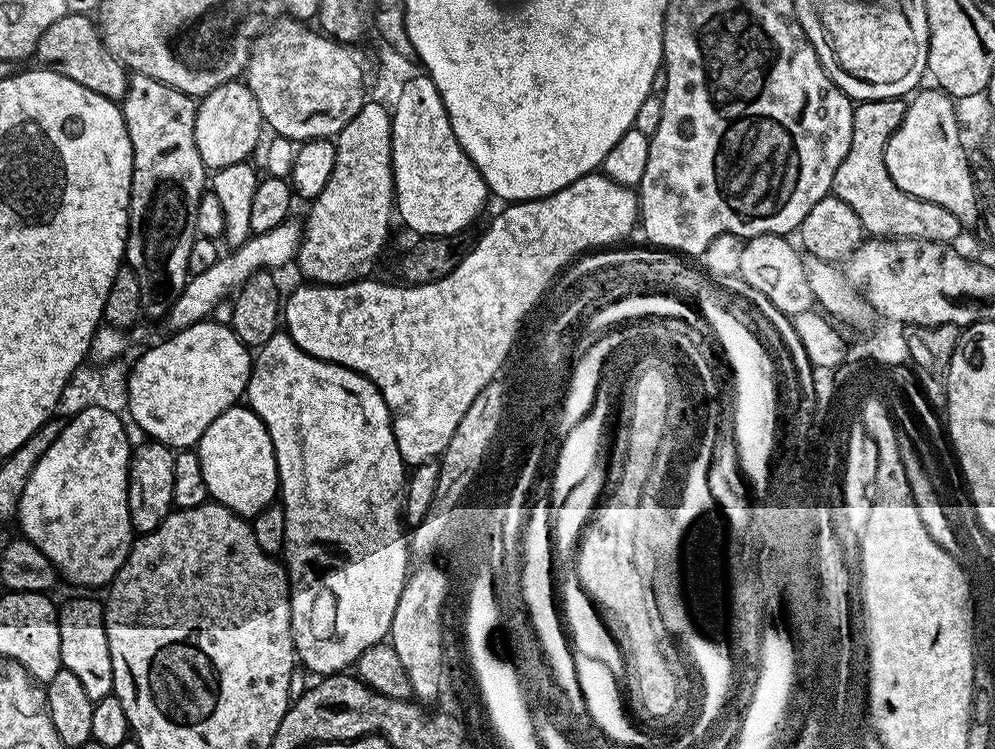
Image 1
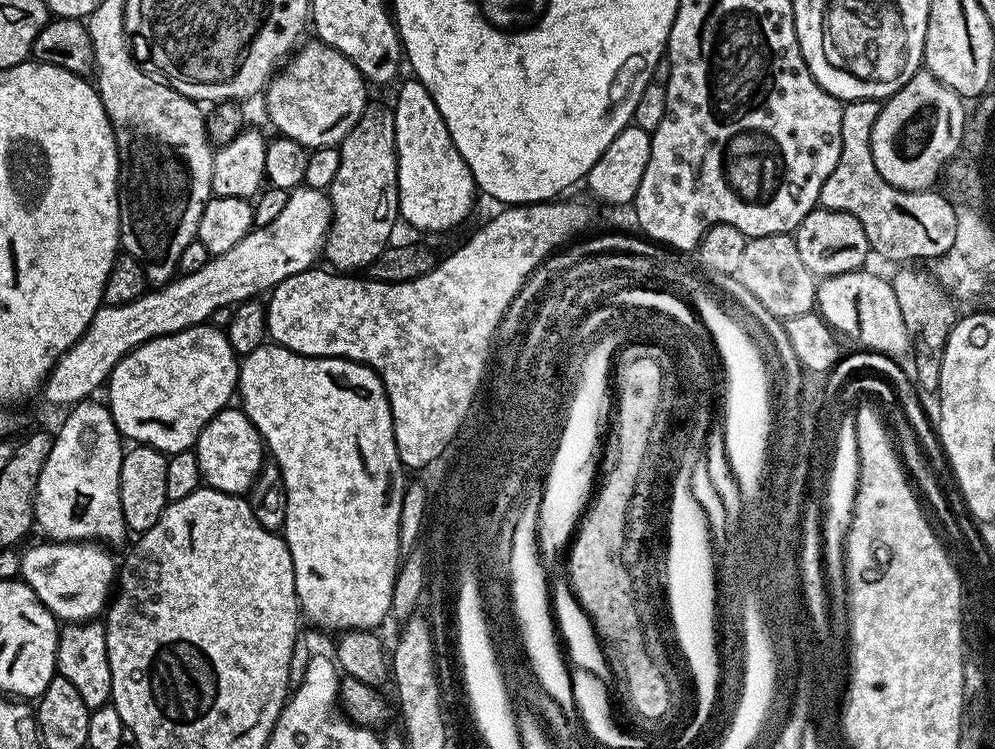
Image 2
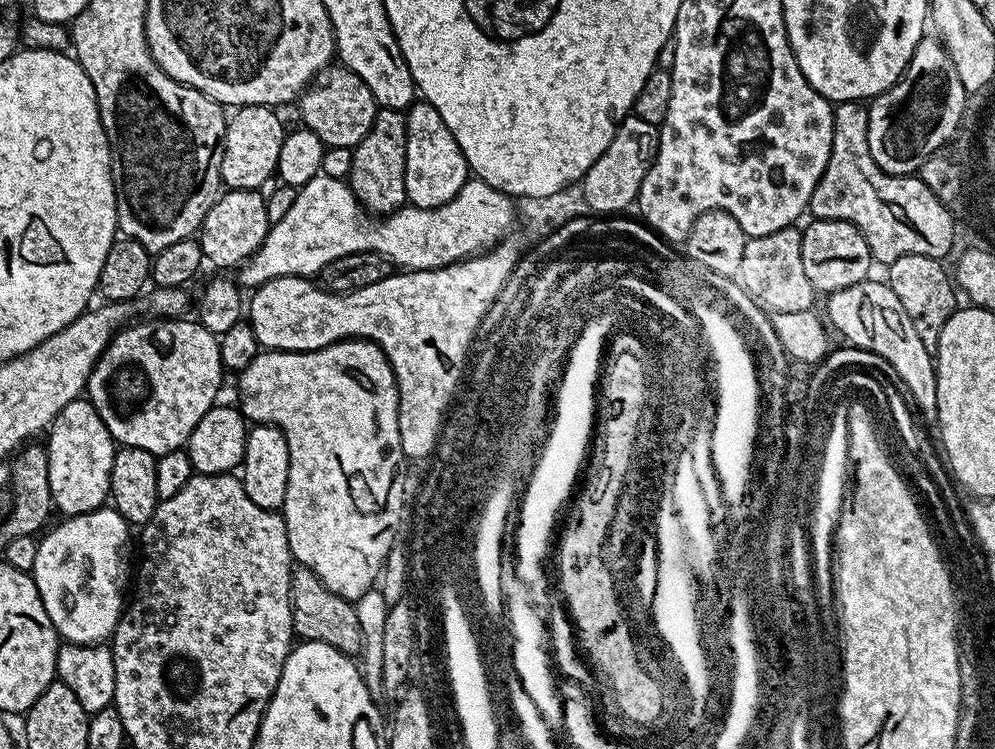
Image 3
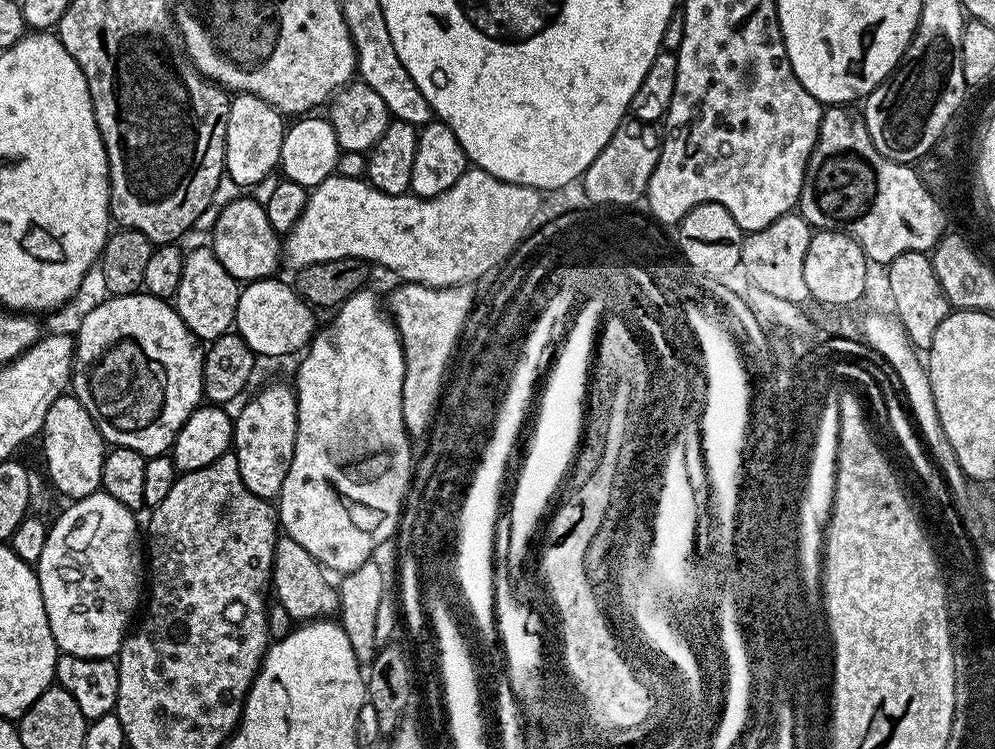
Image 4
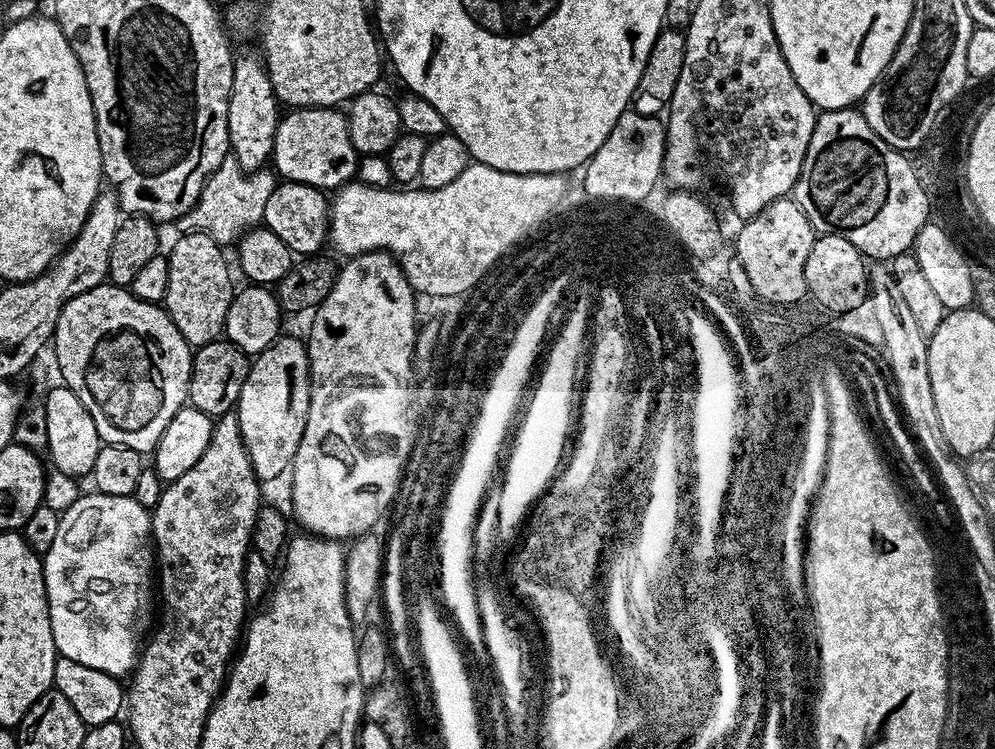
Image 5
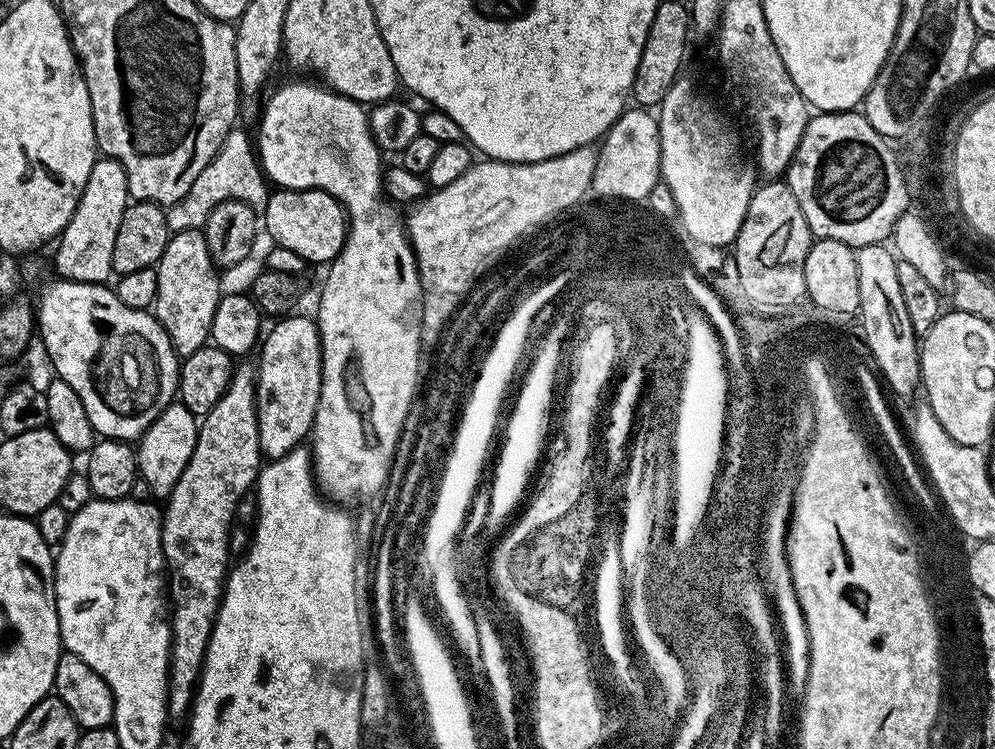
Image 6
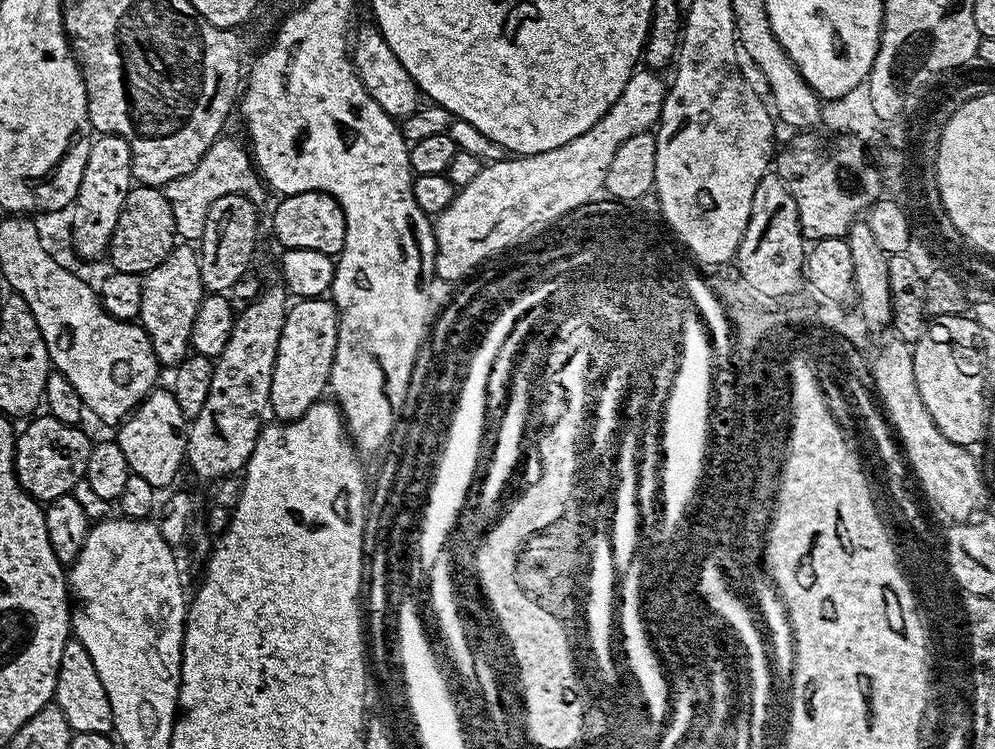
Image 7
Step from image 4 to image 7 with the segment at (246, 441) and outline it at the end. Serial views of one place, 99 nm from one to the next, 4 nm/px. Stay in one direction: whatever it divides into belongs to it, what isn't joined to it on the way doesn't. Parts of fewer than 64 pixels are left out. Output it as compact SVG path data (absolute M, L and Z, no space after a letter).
M328 298L314 300L297 299L286 314L286 326L282 326L282 338L278 338L278 358L274 358L274 374L270 382L270 412L277 421L298 420L310 410L310 406L321 403L323 392L327 393L332 378L334 350L338 342L340 318L335 304Z

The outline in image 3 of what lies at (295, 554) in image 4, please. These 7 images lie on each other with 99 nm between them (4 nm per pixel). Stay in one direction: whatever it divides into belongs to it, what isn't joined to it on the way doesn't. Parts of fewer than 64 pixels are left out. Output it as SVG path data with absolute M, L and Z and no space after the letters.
M297 567L292 573L292 631L301 641L326 642L334 650L355 657L361 651L361 634L353 601L343 600L318 579L309 568Z

